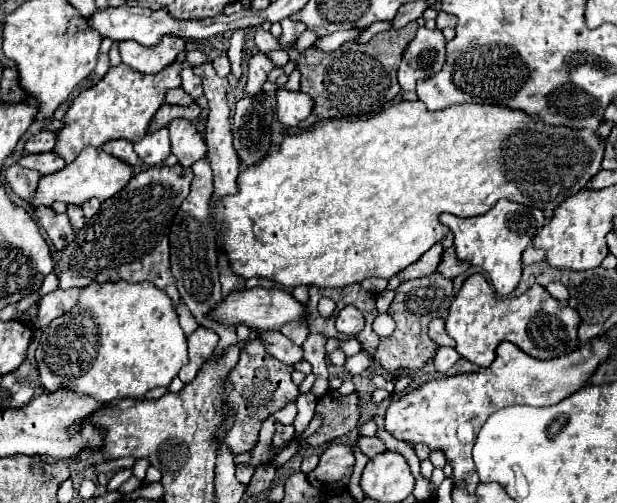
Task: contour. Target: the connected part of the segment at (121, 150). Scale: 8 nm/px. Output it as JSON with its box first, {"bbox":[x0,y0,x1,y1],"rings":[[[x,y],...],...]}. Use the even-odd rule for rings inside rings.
{"bbox":[102,140,142,168],"rings":[[[112,140],[110,144],[104,144],[102,150],[104,150],[106,154],[110,154],[110,156],[122,160],[122,162],[126,162],[126,164],[132,166],[132,168],[140,168],[140,166],[142,166],[142,164],[140,164],[140,158],[138,158],[136,152],[132,150],[132,144],[126,142],[126,140]]]}

